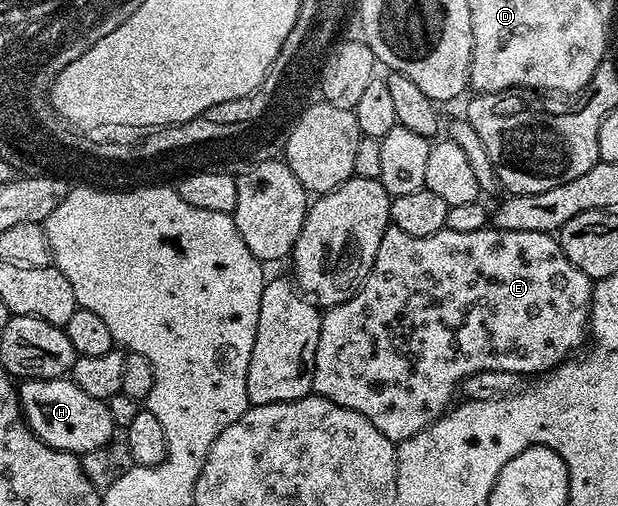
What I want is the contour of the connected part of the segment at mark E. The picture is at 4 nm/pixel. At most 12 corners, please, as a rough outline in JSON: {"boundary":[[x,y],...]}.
{"boundary":[[390,227],[312,393],[393,443],[543,375],[593,282],[551,233]]}

